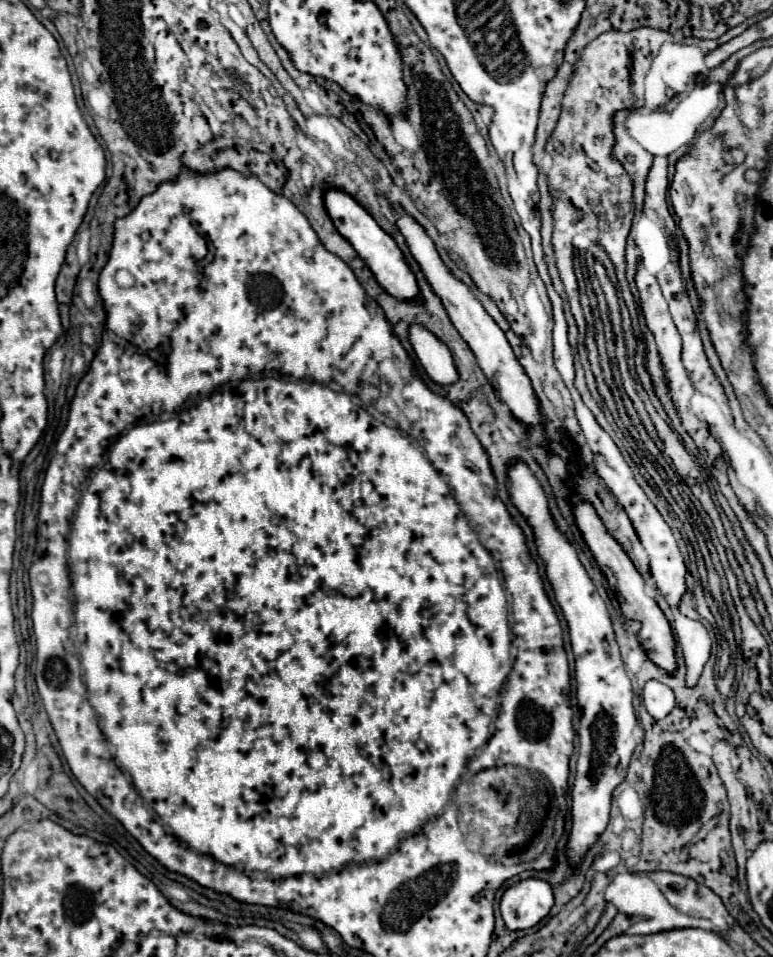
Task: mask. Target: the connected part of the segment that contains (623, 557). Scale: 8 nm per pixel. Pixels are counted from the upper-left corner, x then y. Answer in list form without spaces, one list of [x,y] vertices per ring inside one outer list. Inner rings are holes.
[[[573,497],[573,513],[575,513],[575,521],[577,527],[581,529],[593,557],[597,559],[601,571],[605,573],[609,587],[613,589],[621,611],[627,619],[635,619],[641,623],[641,629],[637,633],[637,639],[641,643],[641,647],[645,649],[645,653],[649,655],[649,659],[661,667],[667,675],[673,675],[677,671],[677,655],[675,655],[675,639],[673,639],[673,631],[671,625],[667,621],[667,617],[663,615],[663,611],[659,609],[659,605],[645,593],[645,585],[643,585],[643,577],[639,575],[639,571],[635,569],[635,565],[629,561],[627,553],[617,545],[617,541],[613,541],[613,537],[609,537],[609,533],[605,533],[605,525],[601,525],[601,519],[597,517],[597,513],[593,513],[593,509],[589,509],[589,505],[585,505],[585,501],[577,501],[577,497]]]

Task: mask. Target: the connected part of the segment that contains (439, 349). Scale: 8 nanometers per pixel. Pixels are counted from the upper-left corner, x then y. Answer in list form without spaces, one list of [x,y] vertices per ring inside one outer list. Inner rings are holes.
[[[419,323],[409,325],[409,343],[415,349],[417,359],[421,361],[427,375],[443,387],[449,387],[459,381],[459,371],[455,367],[449,347],[435,337],[427,327]]]

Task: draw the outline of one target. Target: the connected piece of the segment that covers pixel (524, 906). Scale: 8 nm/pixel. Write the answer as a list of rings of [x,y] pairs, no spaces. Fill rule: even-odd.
[[[523,879],[501,897],[501,917],[513,931],[535,927],[555,905],[553,885],[543,879]]]

